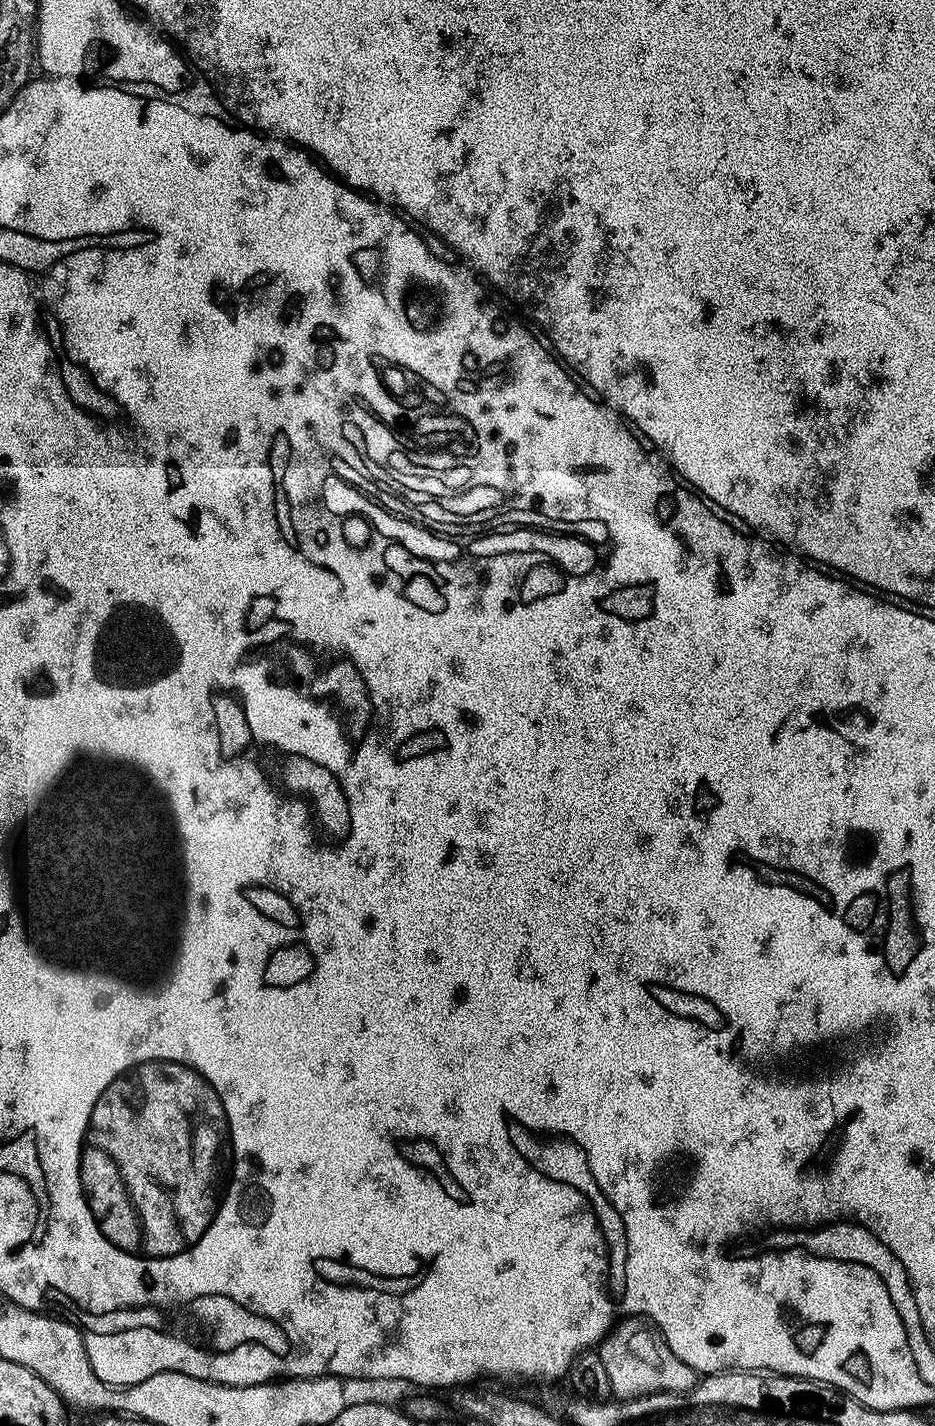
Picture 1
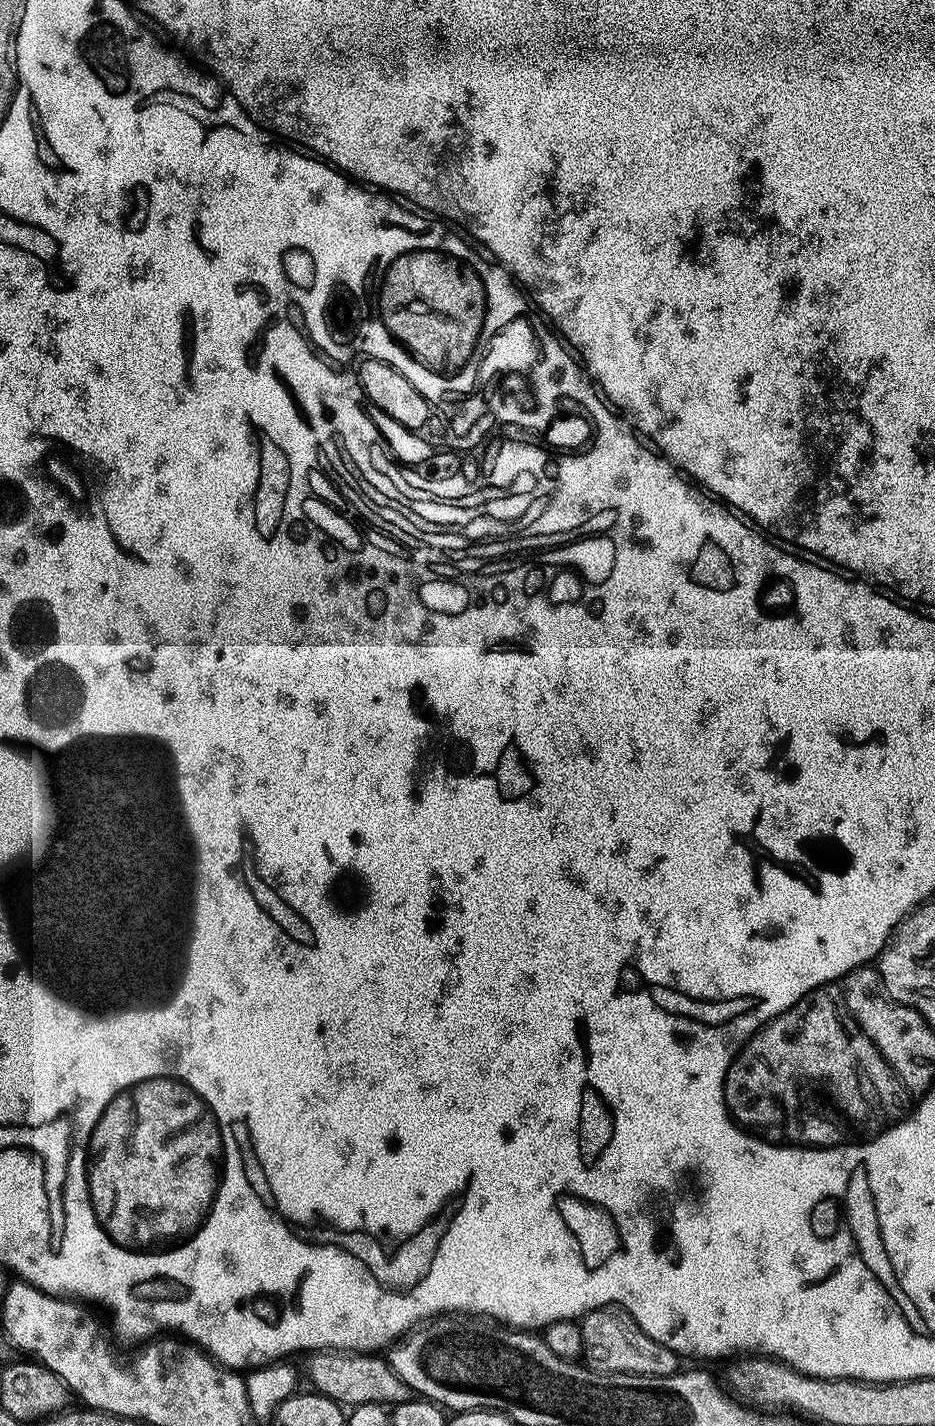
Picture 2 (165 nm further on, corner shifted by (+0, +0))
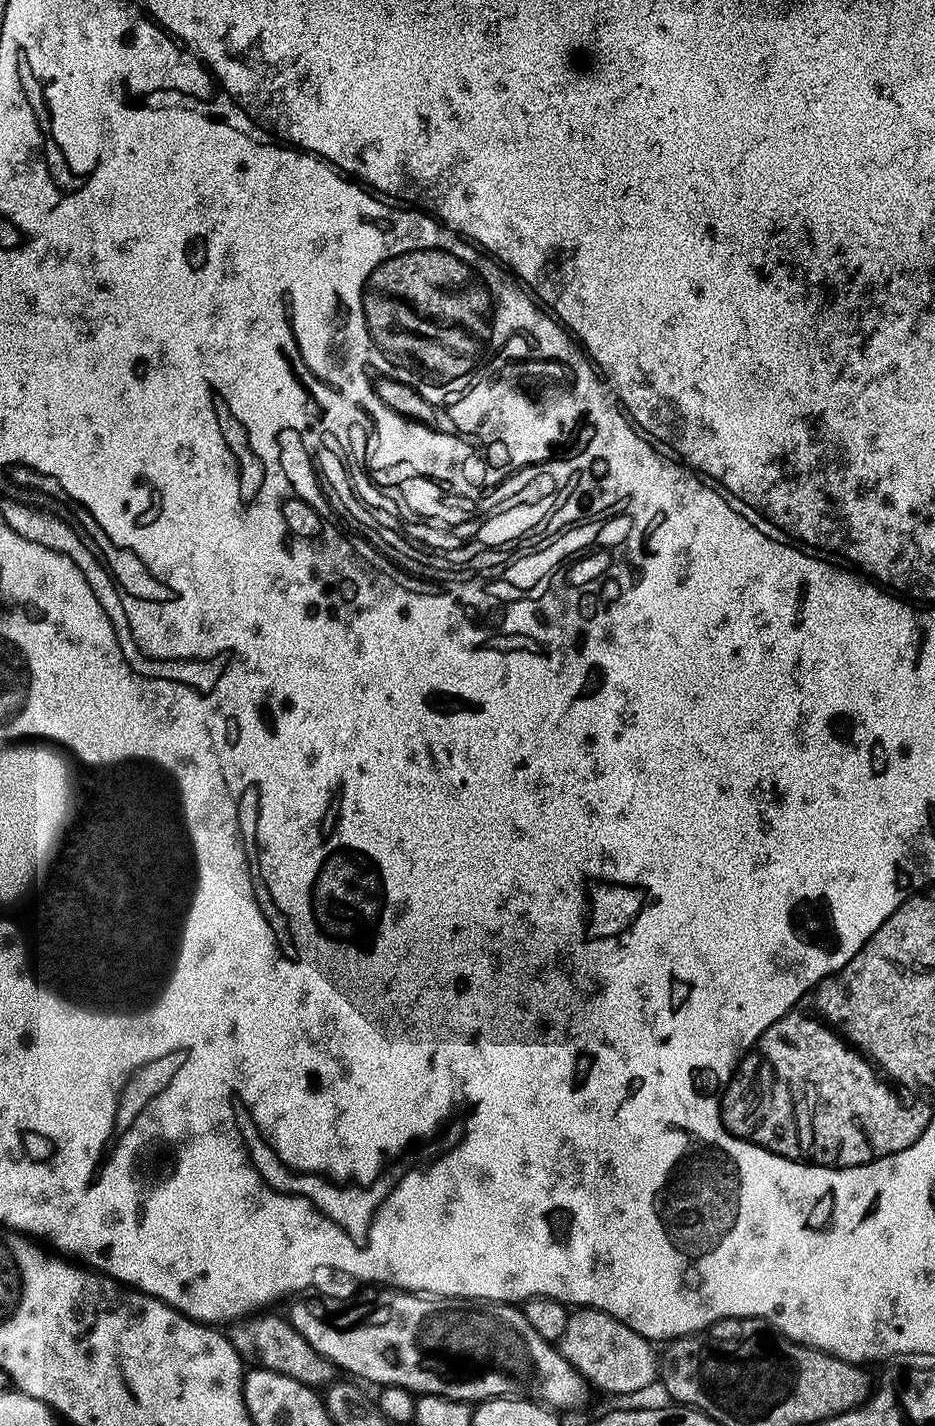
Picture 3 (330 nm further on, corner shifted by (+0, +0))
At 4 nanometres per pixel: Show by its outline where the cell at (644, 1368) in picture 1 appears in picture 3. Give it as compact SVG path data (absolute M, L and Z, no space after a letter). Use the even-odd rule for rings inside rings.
M581 1307L579 1310L573 1311L571 1315L569 1315L568 1321L563 1324L564 1326L564 1335L560 1337L558 1341L558 1347L561 1352L563 1352L564 1356L570 1362L570 1366L576 1372L580 1373L581 1376L584 1377L585 1380L588 1381L589 1385L593 1389L601 1388L604 1392L640 1392L643 1388L648 1388L652 1383L657 1383L658 1380L658 1352L655 1352L653 1345L649 1343L649 1341L645 1340L643 1336L639 1336L634 1330L630 1330L630 1326L626 1326L622 1323L618 1318L614 1318L610 1314L606 1314L605 1312L598 1311L597 1308L586 1308Z

